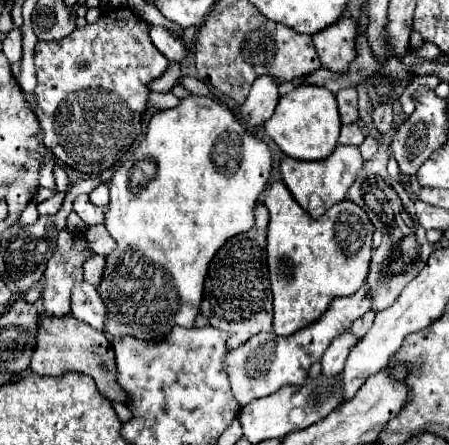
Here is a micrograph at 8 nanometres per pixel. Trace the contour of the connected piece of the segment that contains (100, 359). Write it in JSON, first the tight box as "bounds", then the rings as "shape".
{"bounds":[31,316,131,404],"shape":[[[41,316],[39,340],[37,340],[37,348],[31,358],[31,370],[35,374],[45,374],[45,376],[63,376],[67,372],[87,374],[95,380],[99,392],[107,400],[131,404],[131,398],[123,392],[123,388],[117,382],[115,352],[113,352],[113,344],[109,342],[109,338],[103,332],[99,332],[99,330],[91,328],[89,324],[79,322],[71,316],[63,316],[63,318]]]}

